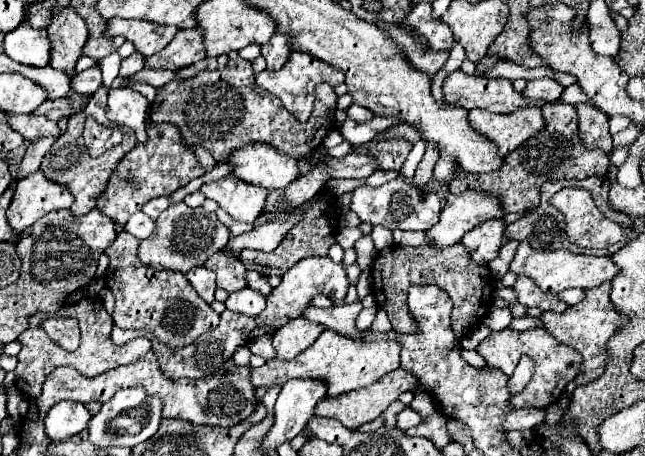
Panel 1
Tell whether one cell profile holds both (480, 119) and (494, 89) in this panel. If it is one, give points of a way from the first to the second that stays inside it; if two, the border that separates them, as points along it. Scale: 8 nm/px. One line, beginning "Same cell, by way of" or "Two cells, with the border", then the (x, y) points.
Two cells, with the border (468, 111), (472, 109), (483, 109), (490, 110), (494, 113), (506, 114), (511, 113), (515, 110), (520, 110), (521, 108), (541, 107)

